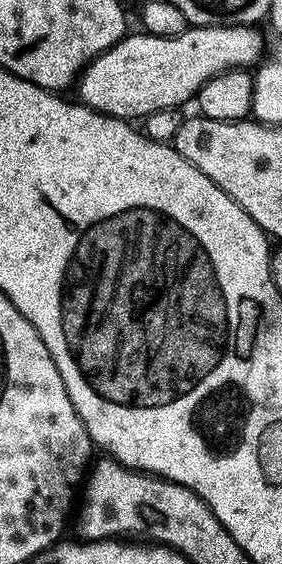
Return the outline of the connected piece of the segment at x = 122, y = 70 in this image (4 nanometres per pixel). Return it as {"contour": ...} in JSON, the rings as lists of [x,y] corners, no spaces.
{"contour":[[[227,22],[224,24],[190,26],[187,27],[186,31],[176,34],[175,36],[151,36],[149,34],[133,36],[133,34],[127,34],[123,36],[118,43],[111,46],[107,52],[102,52],[92,63],[83,68],[81,76],[79,76],[76,81],[76,89],[78,88],[77,99],[85,104],[87,108],[91,108],[97,112],[103,112],[106,116],[114,116],[117,120],[125,120],[127,122],[137,121],[137,116],[139,116],[139,118],[150,116],[156,110],[178,108],[179,106],[182,106],[182,103],[184,103],[185,100],[193,101],[195,97],[197,97],[198,91],[202,89],[203,84],[209,82],[213,76],[218,76],[221,72],[253,69],[264,56],[264,53],[262,53],[262,36],[257,32],[258,30],[257,27],[249,24],[232,24]]]}

